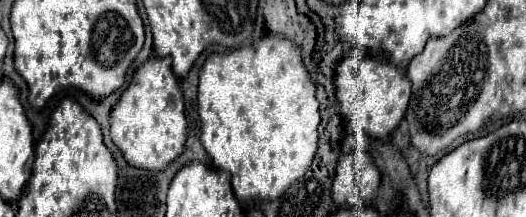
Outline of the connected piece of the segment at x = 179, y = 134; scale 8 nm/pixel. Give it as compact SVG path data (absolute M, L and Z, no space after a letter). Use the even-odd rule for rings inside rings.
M148 57L132 75L128 87L110 113L110 137L134 167L162 171L184 149L186 117L184 93L170 67L170 57Z

